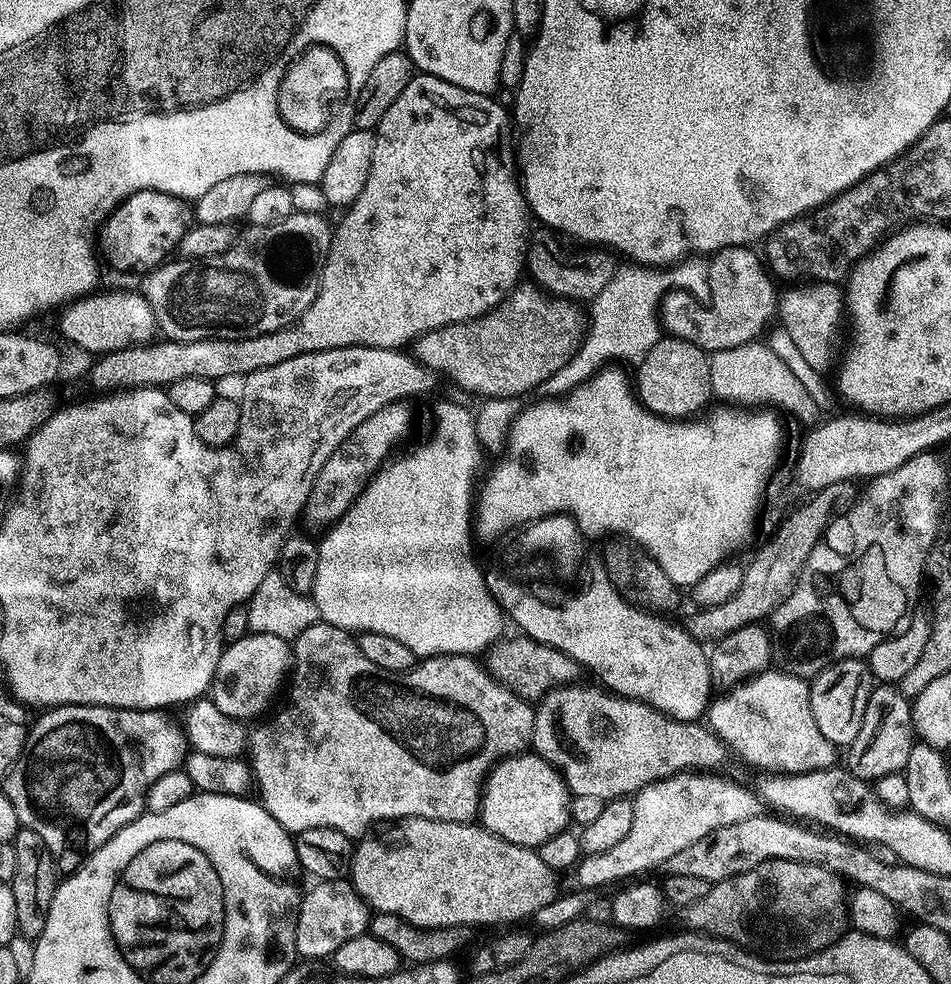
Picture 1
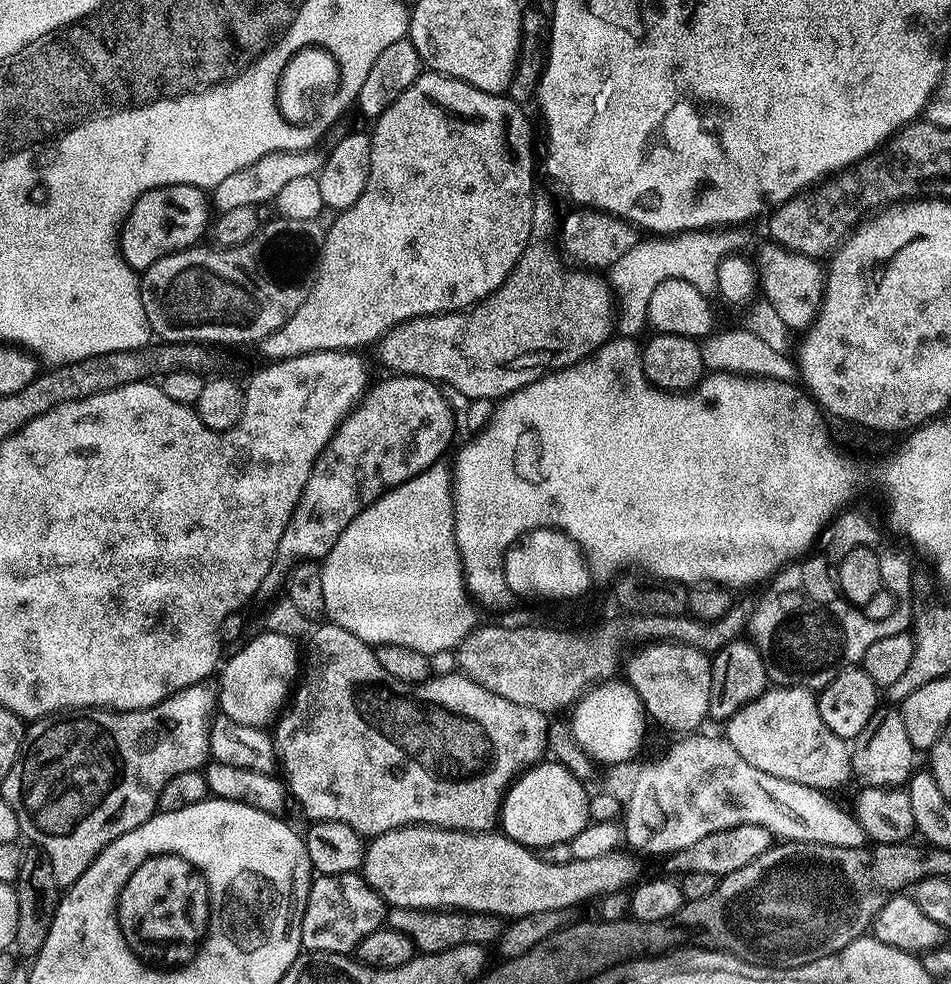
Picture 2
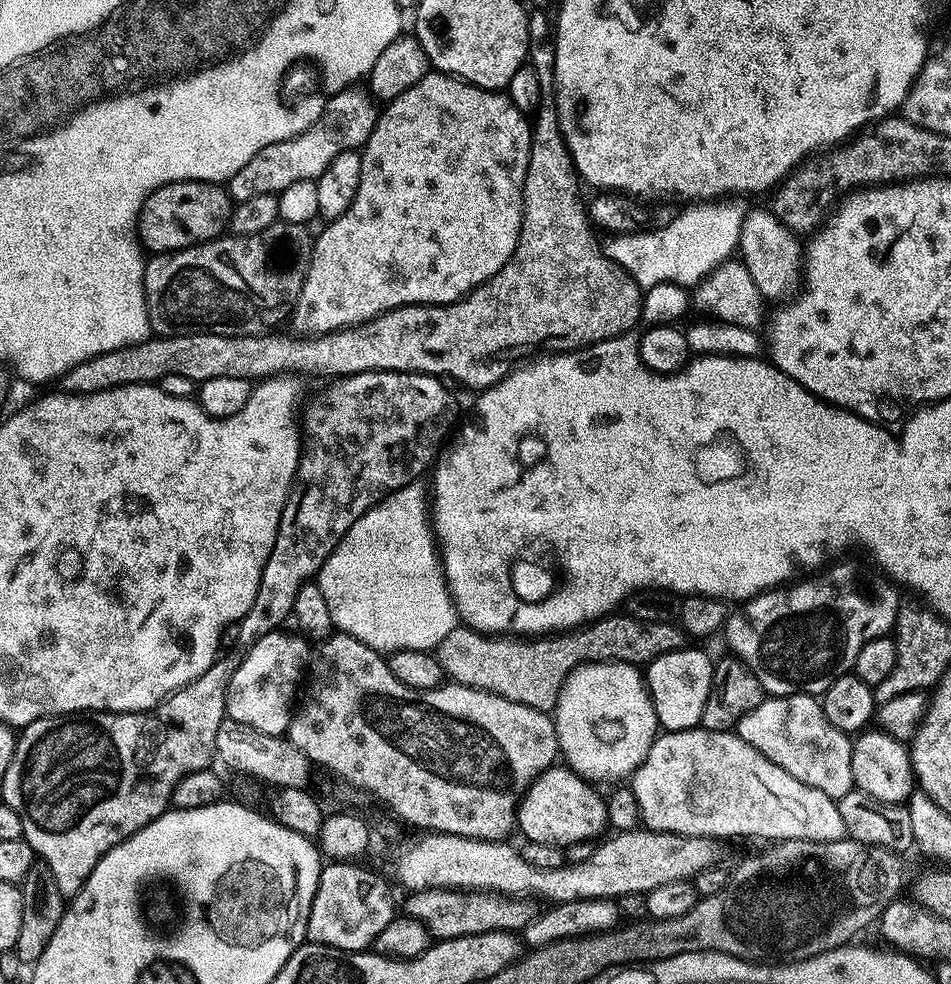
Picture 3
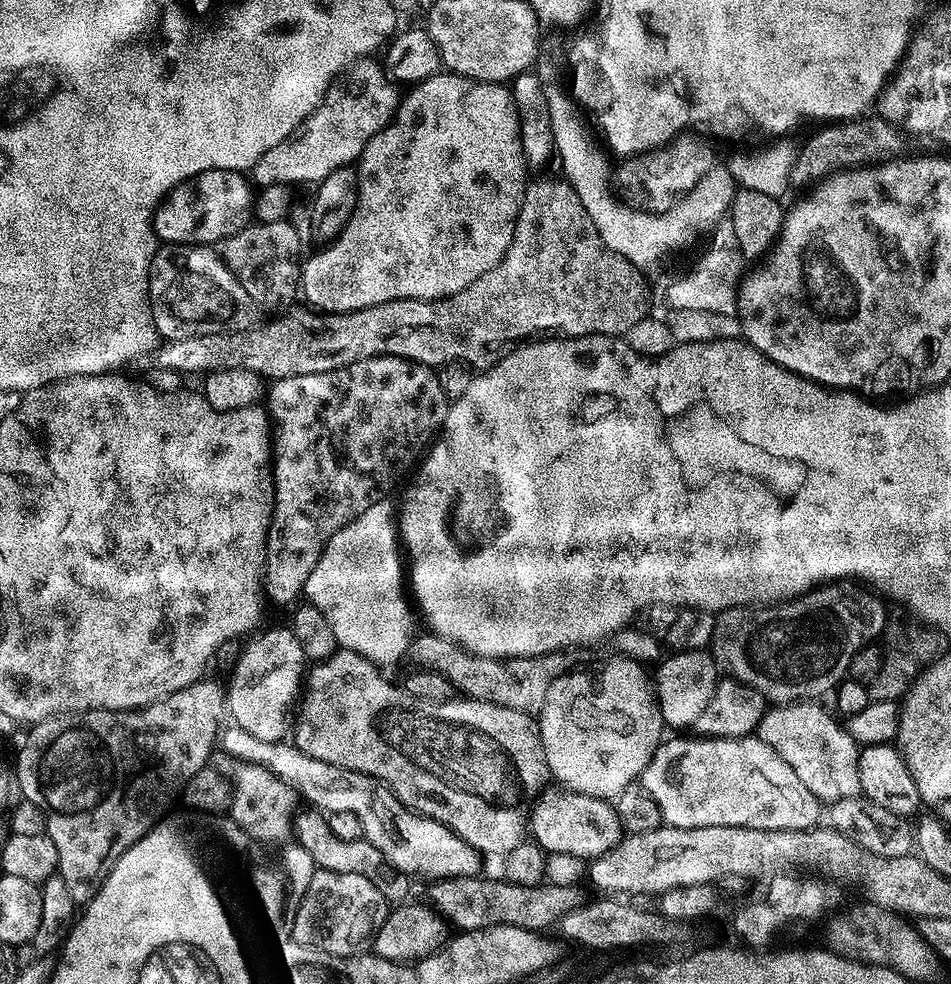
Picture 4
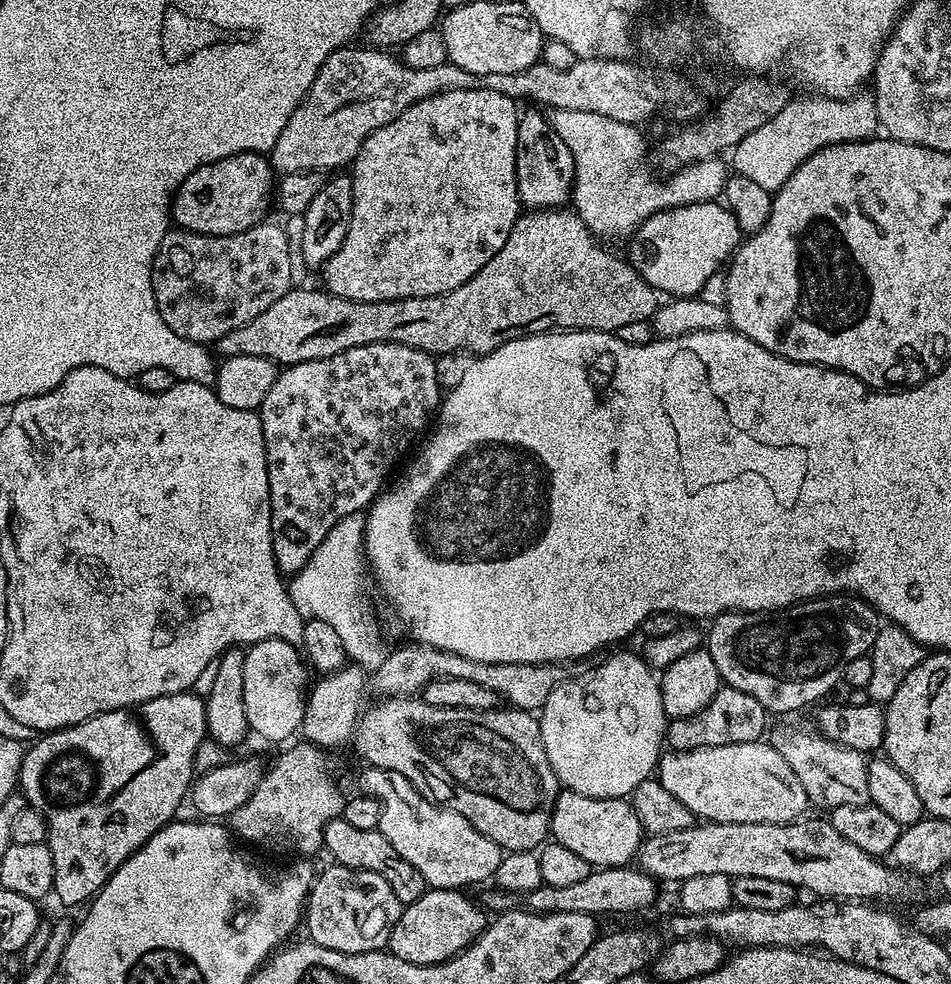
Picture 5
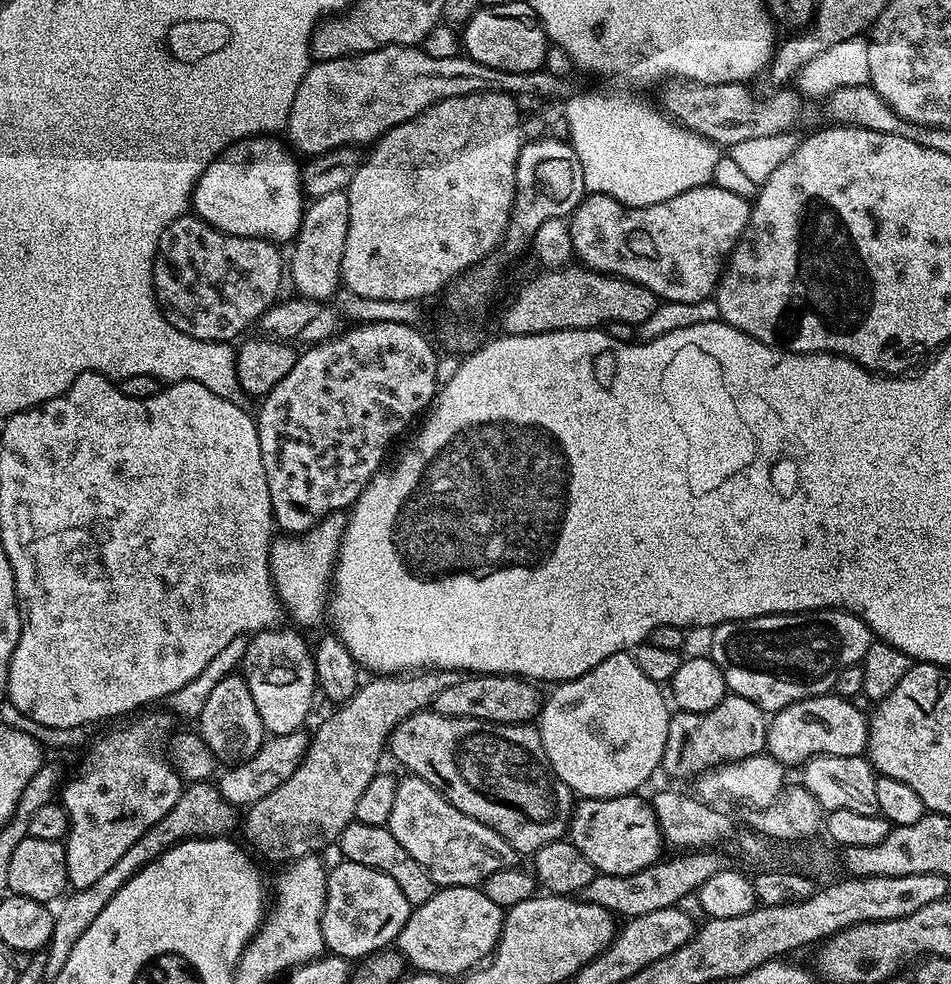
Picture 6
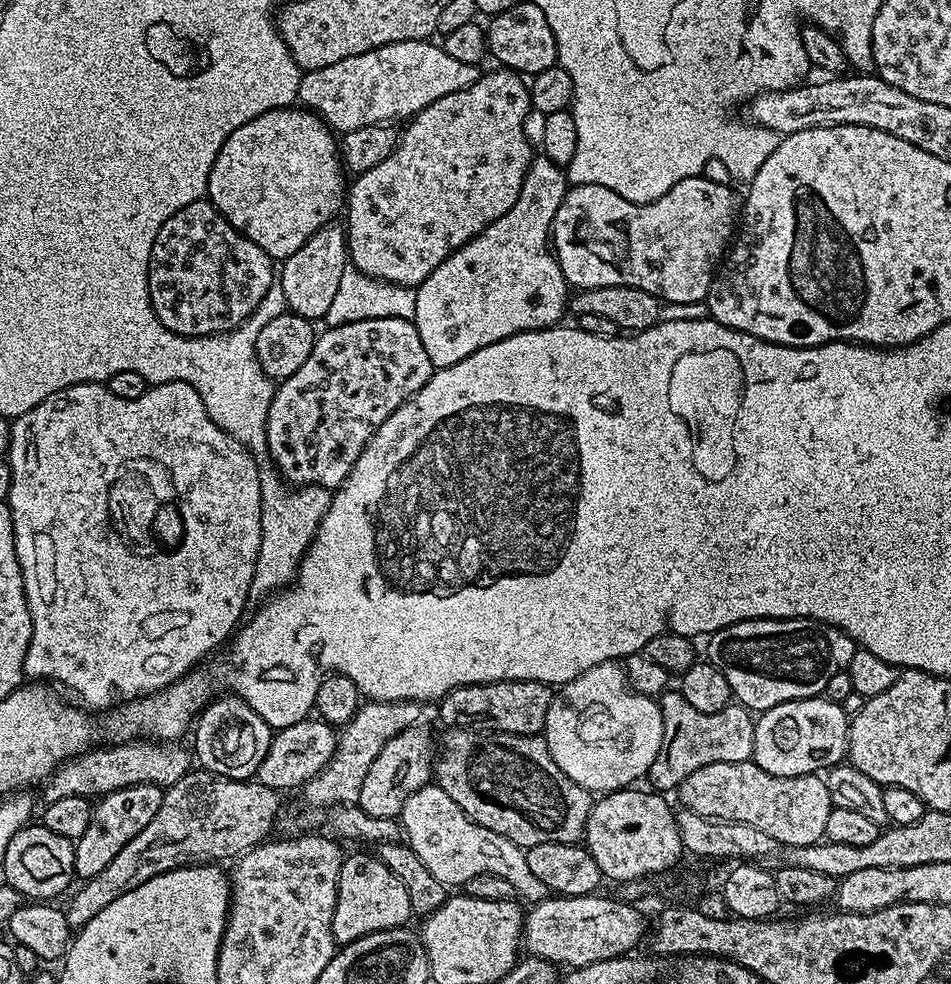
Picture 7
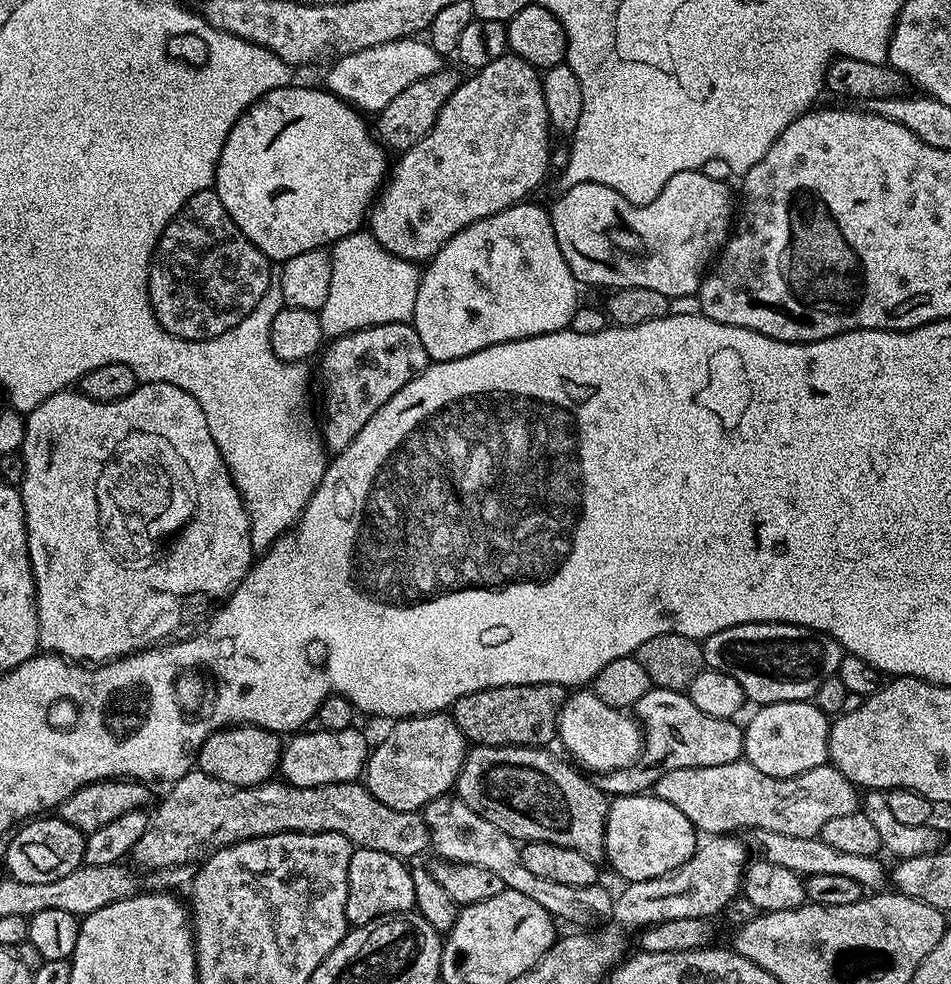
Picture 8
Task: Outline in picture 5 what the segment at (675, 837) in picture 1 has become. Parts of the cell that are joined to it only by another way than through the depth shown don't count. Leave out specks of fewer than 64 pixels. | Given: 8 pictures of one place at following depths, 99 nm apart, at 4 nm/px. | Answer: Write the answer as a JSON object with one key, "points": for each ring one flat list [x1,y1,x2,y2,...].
{"points":[[768,742,723,744,722,746,714,746,713,748,690,750,689,752,669,751,667,754,661,755,658,765,658,779,662,787,670,790,670,794,674,794,674,798,678,798,678,802,682,802,682,806,686,806,686,810,692,812,693,817,714,824,790,824,799,821,807,813,804,811,810,808,810,801,806,790,802,790,802,782,798,782,798,774,794,774,794,770,790,770,790,762,786,762,786,758,782,758,780,751,773,748,771,743]]}

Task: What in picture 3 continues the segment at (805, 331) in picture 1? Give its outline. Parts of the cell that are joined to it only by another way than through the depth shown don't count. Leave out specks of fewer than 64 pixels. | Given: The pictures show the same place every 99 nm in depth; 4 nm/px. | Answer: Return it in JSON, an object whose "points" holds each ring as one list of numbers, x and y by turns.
{"points":[[767,207,756,208,745,215,740,227,738,256,765,301,788,302,801,291,806,269,806,252,796,240,799,240,797,233,790,231]]}

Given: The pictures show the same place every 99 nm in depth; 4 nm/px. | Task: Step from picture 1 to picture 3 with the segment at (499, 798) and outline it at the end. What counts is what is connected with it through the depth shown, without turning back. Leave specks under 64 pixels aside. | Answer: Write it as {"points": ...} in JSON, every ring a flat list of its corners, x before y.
{"points":[[553,766,533,780,532,785,524,792,516,810,516,828,525,837,525,841,533,844,558,844,567,846,583,840,596,840,600,831,605,831,608,812,605,797,595,792,593,785,583,776,567,766]]}

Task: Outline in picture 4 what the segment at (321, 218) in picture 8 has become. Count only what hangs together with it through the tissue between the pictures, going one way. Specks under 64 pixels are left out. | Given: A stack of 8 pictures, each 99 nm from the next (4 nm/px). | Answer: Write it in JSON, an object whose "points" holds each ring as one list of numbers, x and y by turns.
{"points":[[211,168,194,178,183,180,161,200,152,215,152,230,157,241,165,245,213,244,244,229,250,220,253,199,253,189,241,173]]}

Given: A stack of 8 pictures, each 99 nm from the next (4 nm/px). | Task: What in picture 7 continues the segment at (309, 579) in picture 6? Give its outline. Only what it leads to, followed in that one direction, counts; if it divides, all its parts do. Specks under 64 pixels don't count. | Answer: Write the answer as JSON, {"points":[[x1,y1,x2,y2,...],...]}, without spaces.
{"points":[[272,466,261,467,260,485,262,542,258,546,258,562,254,566,254,578,248,591,248,599,252,602,263,602,295,581,302,558,312,545,312,539,315,538,318,526,332,501,332,492,329,489,319,488,317,484,297,488,289,486,282,482,280,473]]}

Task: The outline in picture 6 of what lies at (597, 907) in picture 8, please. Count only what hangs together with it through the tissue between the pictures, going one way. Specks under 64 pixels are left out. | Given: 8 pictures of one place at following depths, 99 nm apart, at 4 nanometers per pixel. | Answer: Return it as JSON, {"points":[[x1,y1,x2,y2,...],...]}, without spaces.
{"points":[[411,774,401,775,396,782,394,806,386,825,390,834,410,853,410,858,422,862,437,886,483,885,490,874,513,867,518,854,490,826,482,826,474,818,462,814,430,782]]}

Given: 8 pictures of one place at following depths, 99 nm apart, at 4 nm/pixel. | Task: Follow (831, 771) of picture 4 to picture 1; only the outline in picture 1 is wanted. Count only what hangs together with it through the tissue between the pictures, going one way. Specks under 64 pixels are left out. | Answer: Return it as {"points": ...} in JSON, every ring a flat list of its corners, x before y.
{"points":[[765,670,717,695,708,705,707,727,746,763,768,774,802,774,833,767,838,748,822,738,814,722,809,681,783,670,772,671]]}

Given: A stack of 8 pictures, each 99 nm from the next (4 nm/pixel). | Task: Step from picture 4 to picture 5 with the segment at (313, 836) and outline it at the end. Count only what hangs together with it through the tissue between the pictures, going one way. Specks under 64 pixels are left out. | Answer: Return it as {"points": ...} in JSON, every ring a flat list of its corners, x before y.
{"points":[[342,818,331,820,324,827,324,848,333,856,331,859,344,868,382,874,382,878,386,878,386,882,390,882,390,890,394,890,394,894,402,906,418,902,418,898,422,898,422,894,427,892,430,887,426,878,422,878,422,870,414,870,414,866,410,866,410,862,406,862,406,858,402,858,402,854,398,854,398,850,394,850,394,846,390,846,390,842,386,842,386,838,376,828,358,830,358,826,350,826,350,822,346,822]]}

